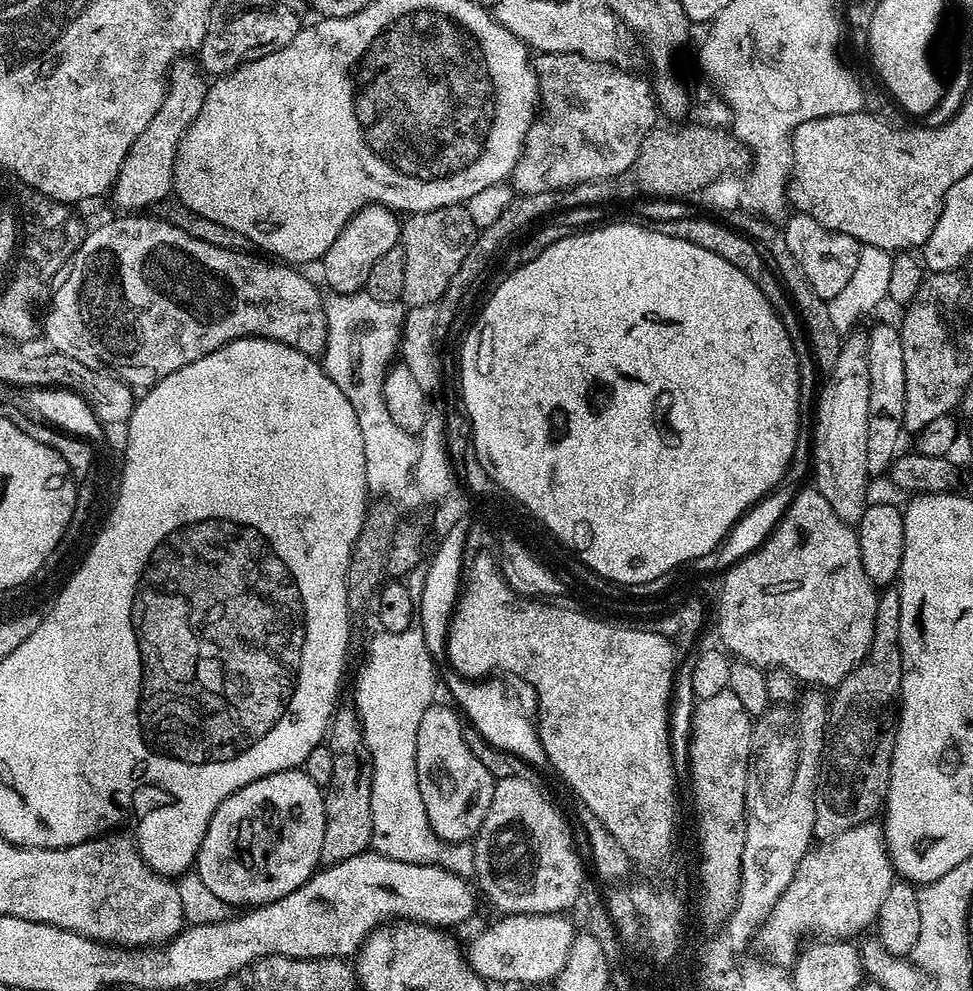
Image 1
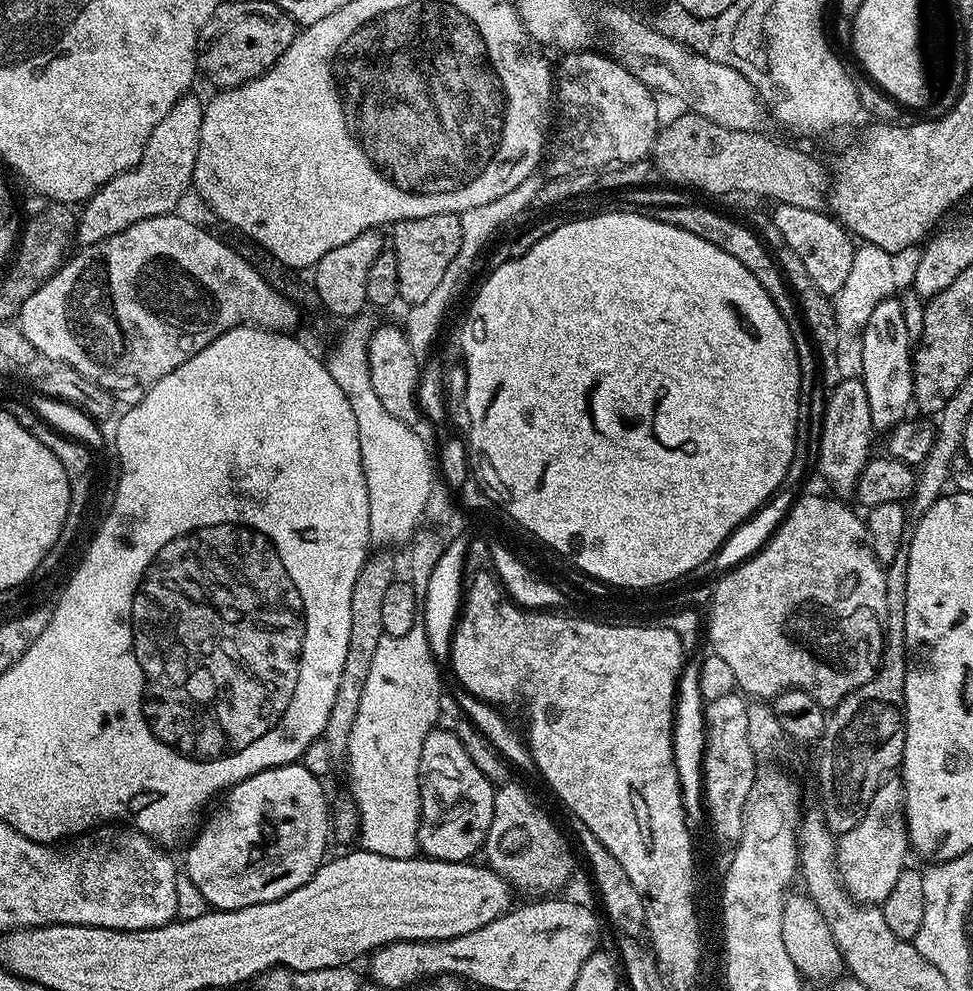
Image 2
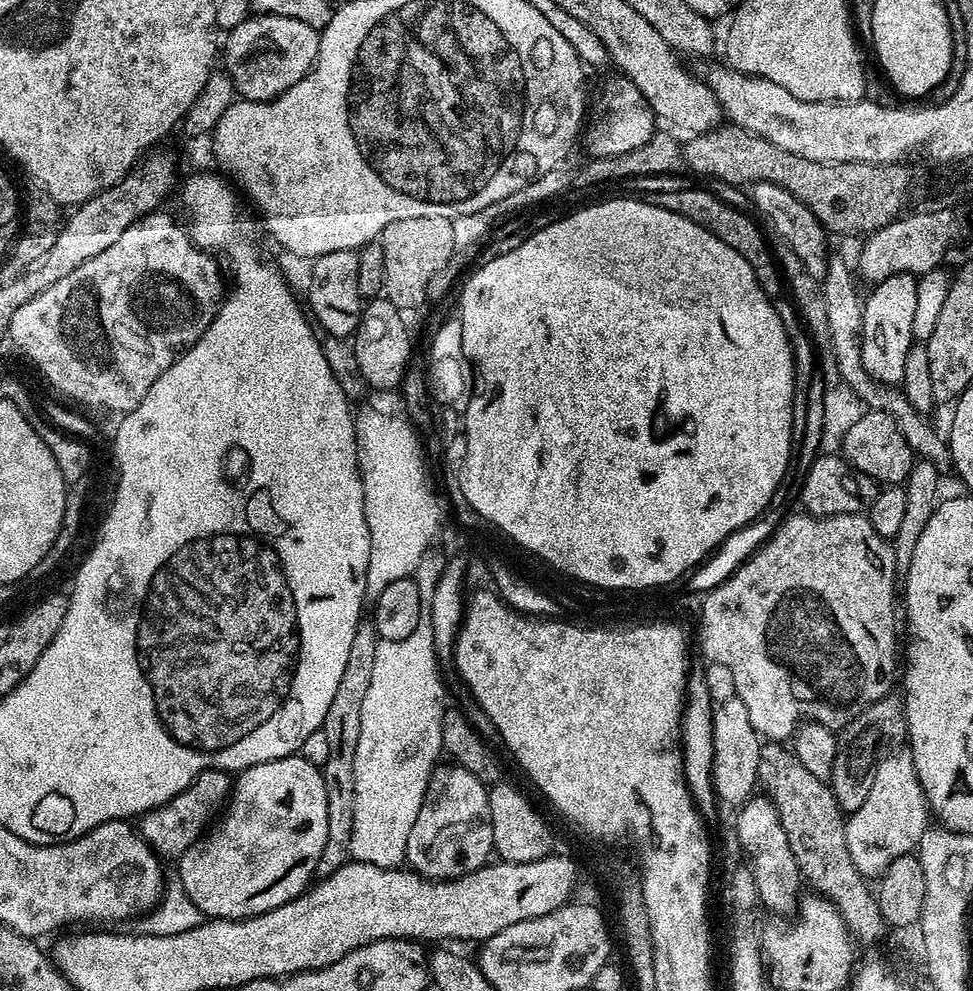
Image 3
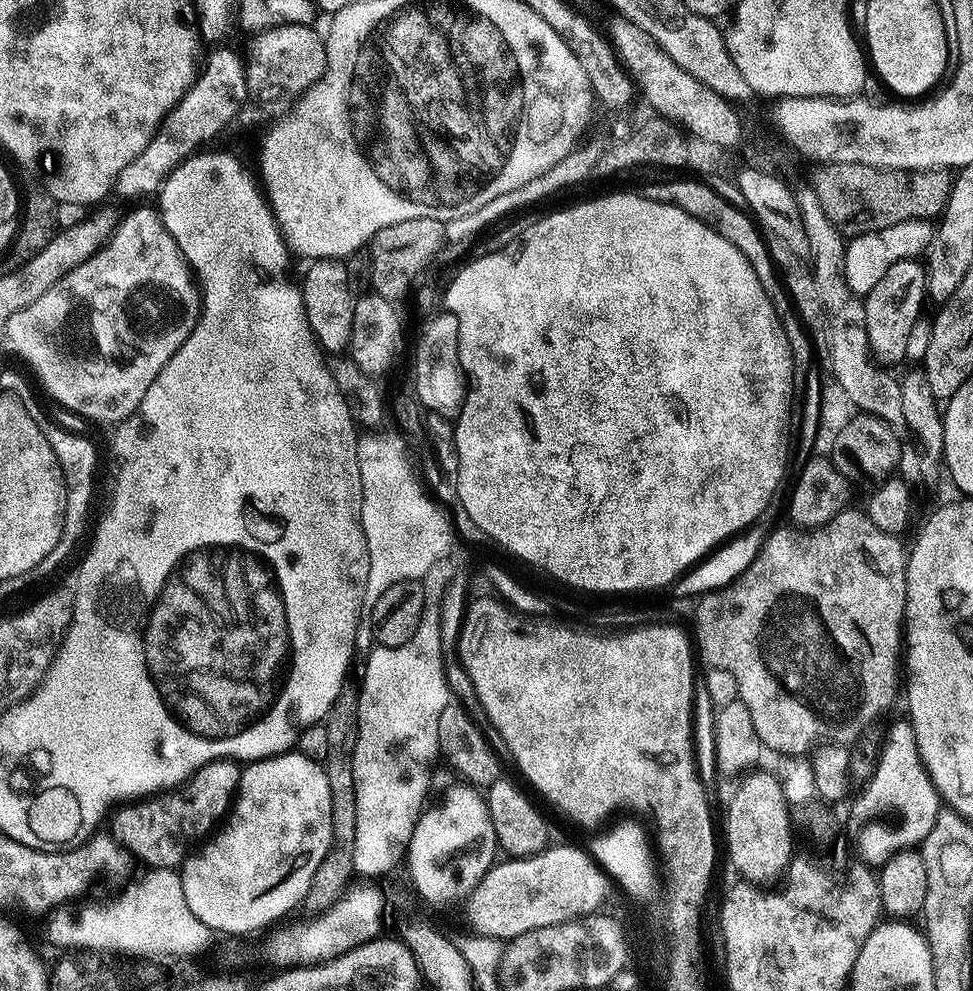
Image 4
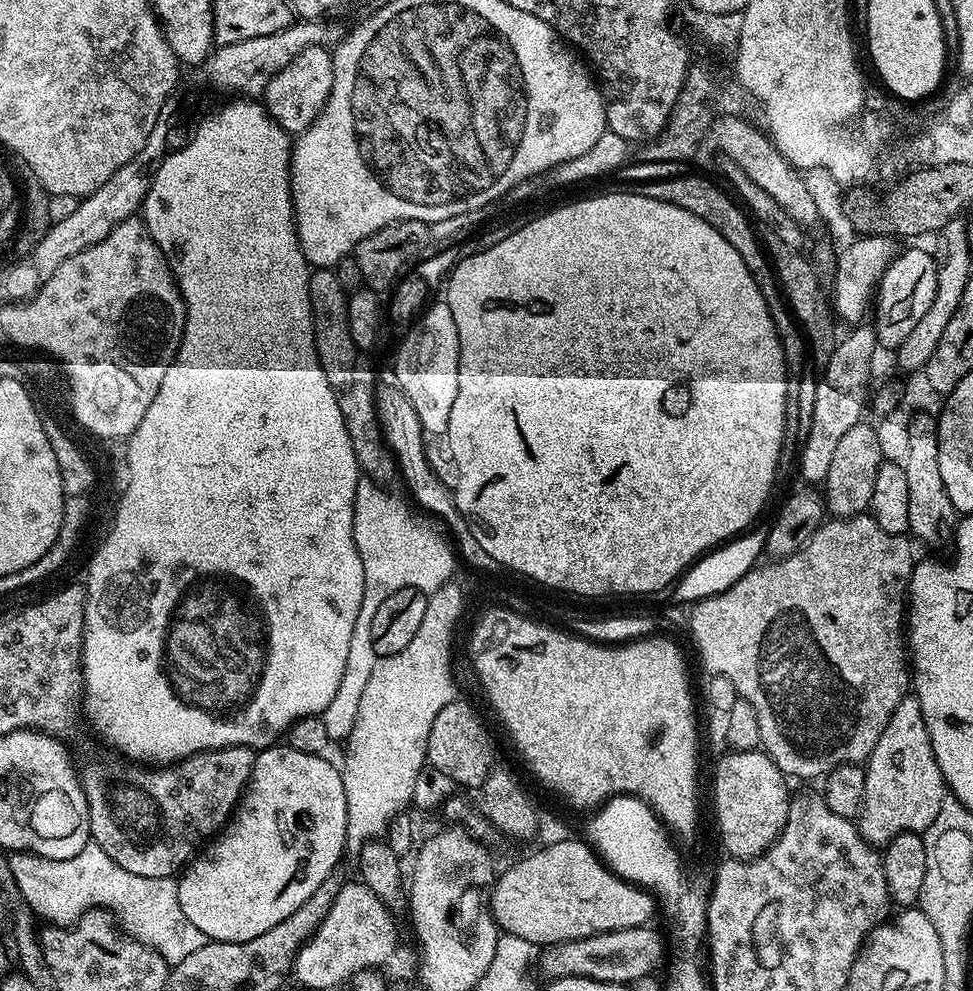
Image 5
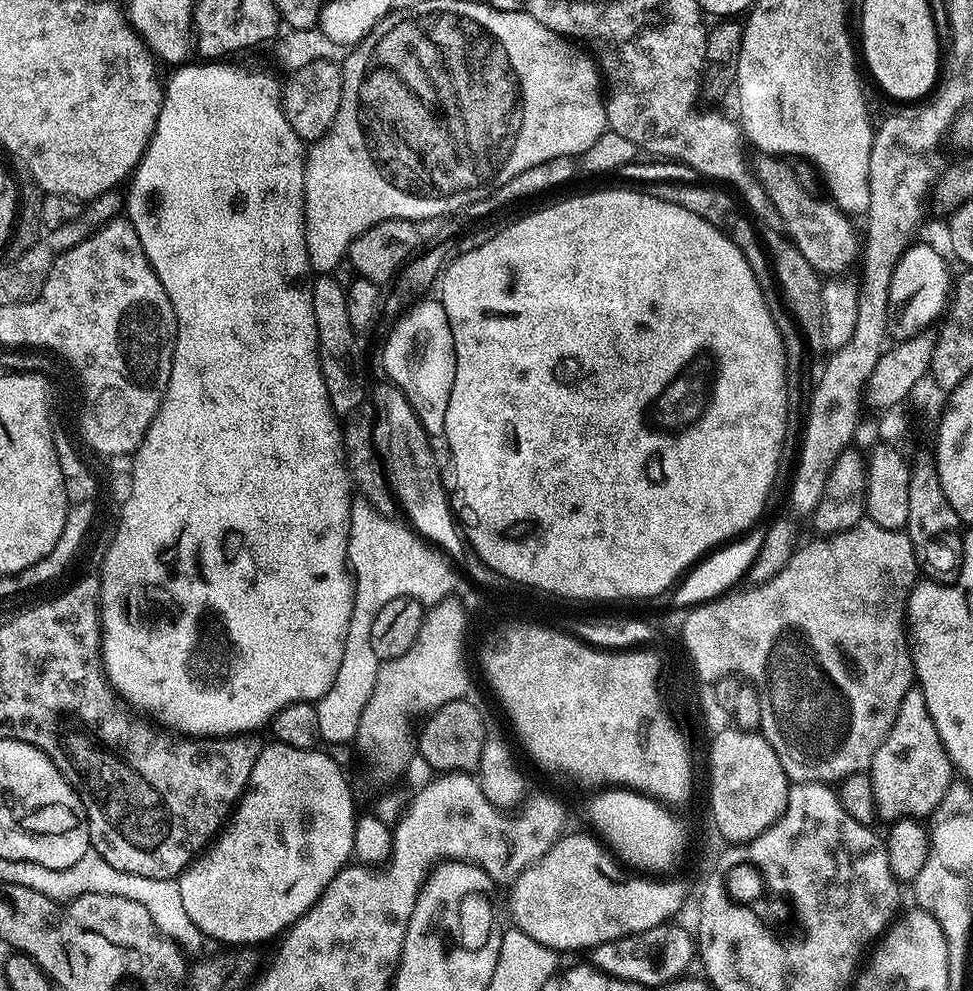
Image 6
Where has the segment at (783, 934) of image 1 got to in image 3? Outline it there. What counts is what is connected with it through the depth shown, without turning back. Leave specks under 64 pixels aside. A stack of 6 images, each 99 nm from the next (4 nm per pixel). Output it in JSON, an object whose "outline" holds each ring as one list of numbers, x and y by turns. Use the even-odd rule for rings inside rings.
{"outline":[[896,750,884,757,874,774,874,786,866,794,866,802,845,819,846,850,854,858,854,866,865,878,879,878,894,858,909,855,919,845,922,834,930,827,928,799,924,797,912,753]]}

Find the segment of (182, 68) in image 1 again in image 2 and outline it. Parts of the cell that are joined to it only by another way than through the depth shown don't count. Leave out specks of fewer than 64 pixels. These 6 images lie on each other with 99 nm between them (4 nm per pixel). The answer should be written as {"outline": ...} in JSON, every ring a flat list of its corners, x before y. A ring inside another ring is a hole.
{"outline":[[186,94,181,100,174,102,174,106,166,114,166,118,162,118,162,122,158,122,158,126,154,126,150,138,140,149,140,158,136,164,132,168,127,168,122,174,118,174,110,182,106,182,83,205,84,213,79,213,74,233,75,239,81,245,97,244,130,226,134,226,134,222,142,222,146,218,154,218,155,216,167,216,179,209,176,207,179,206,184,191,189,191,192,181,192,171,196,165,198,142,200,141,200,127,204,117,205,101,192,95]]}

